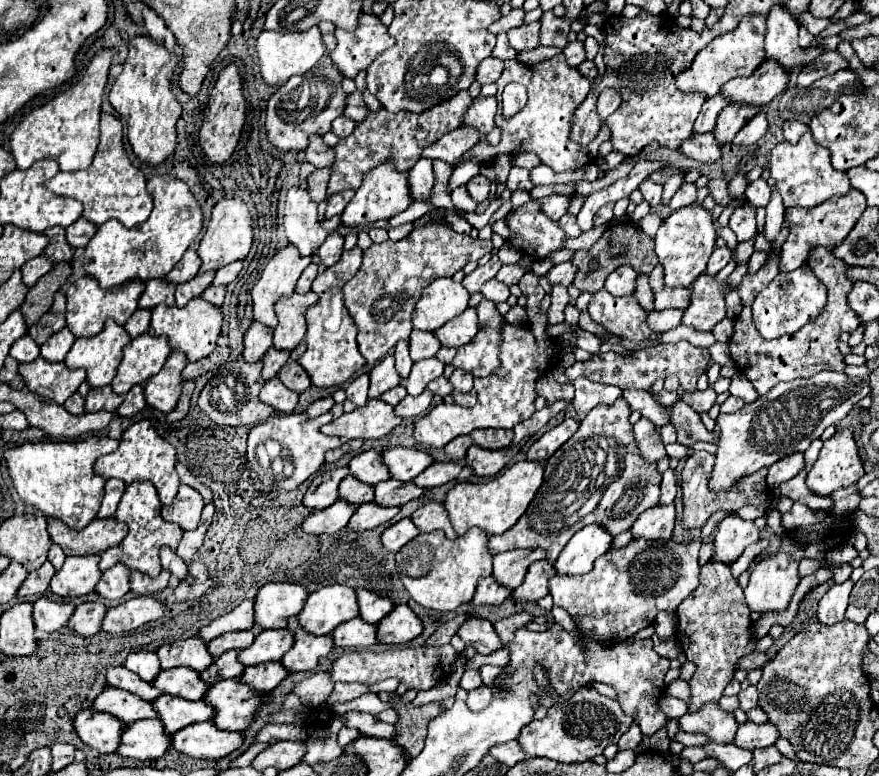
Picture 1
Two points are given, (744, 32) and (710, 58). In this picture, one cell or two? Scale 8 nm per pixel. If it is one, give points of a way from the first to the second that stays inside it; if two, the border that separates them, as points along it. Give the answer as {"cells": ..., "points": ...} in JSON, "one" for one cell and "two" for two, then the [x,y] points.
{"cells":"one","points":[[737,38]]}

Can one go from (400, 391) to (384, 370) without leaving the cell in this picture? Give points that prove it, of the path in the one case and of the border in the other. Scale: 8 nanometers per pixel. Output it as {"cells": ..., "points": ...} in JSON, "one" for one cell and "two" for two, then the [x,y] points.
{"cells":"two","points":[[379,398],[382,394],[384,394],[384,392],[387,392],[388,390],[391,390],[392,388],[401,385]]}

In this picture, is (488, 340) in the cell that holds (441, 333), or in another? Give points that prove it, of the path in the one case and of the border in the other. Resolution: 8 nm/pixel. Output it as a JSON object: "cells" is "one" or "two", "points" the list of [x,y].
{"cells":"two","points":[[457,349],[471,342],[472,338],[479,332],[480,325],[477,306]]}

